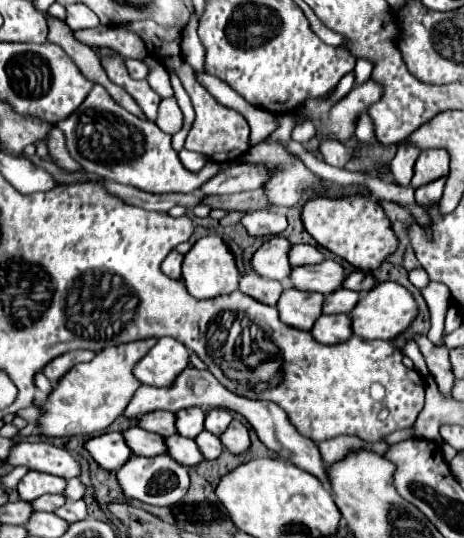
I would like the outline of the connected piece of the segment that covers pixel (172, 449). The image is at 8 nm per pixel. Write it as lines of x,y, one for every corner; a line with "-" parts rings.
173,435
173,437
167,437
165,439
167,447
169,447
169,455
179,461
181,465
187,465
187,467
195,467
203,461
203,453
199,451
197,443
193,439
187,439
183,435

